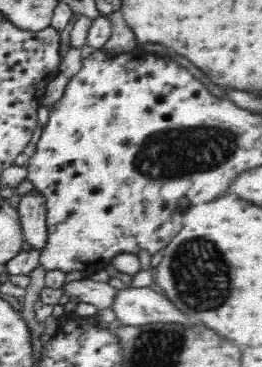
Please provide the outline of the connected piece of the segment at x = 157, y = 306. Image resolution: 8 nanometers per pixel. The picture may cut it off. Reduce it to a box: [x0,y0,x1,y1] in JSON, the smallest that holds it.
[111,286,195,326]

